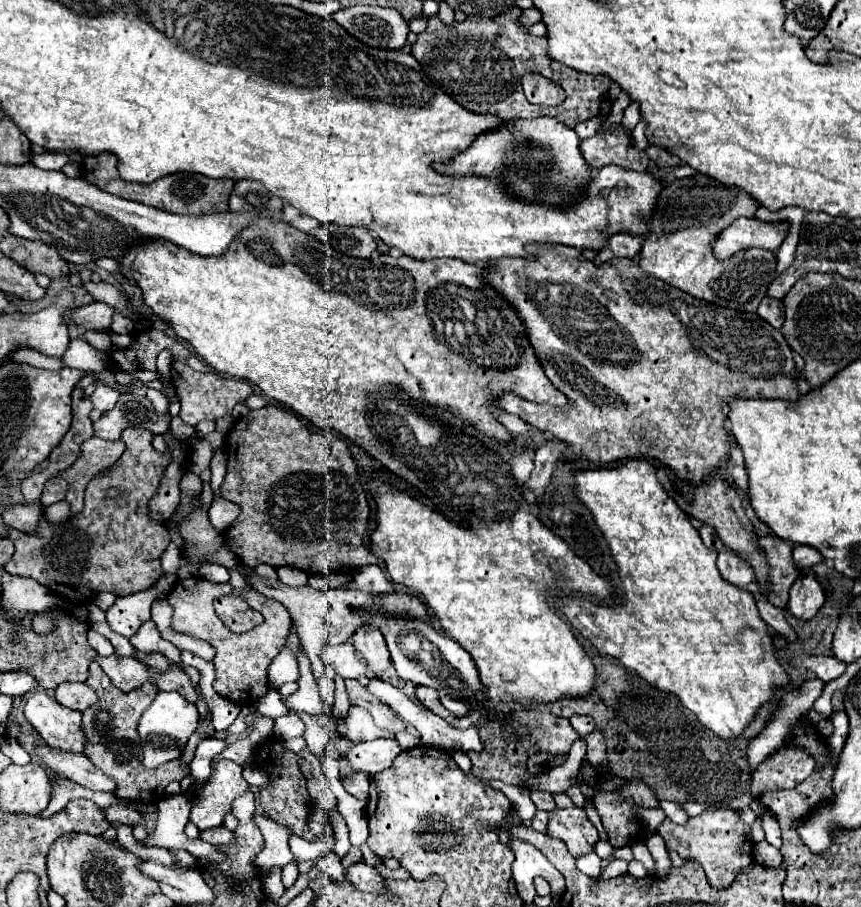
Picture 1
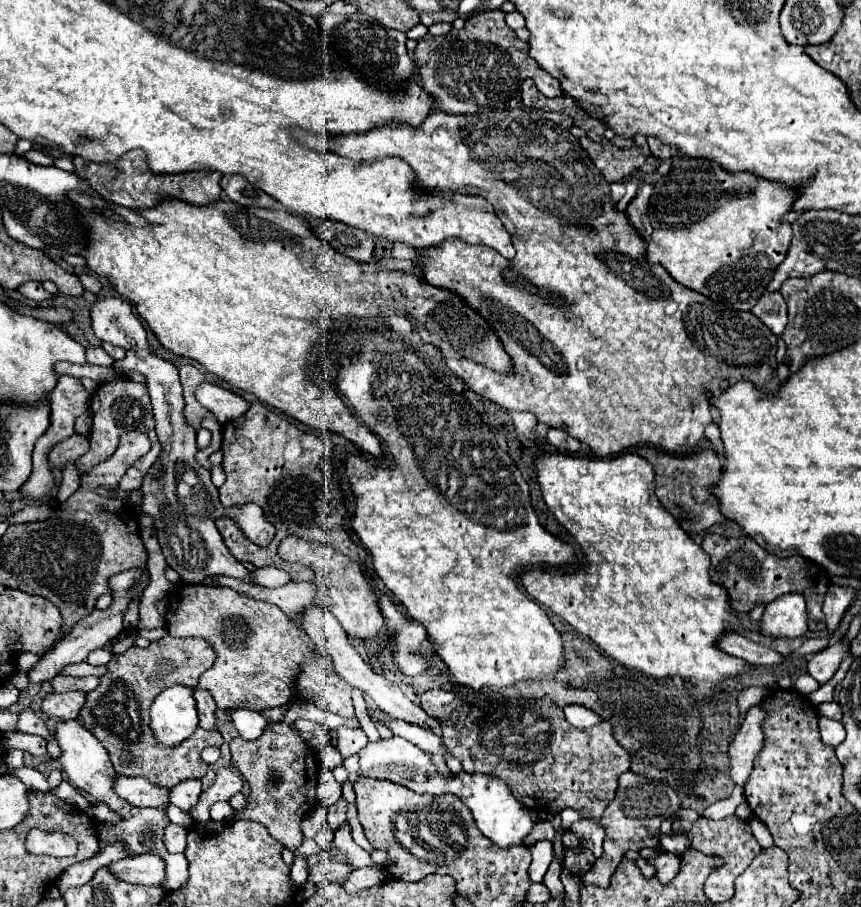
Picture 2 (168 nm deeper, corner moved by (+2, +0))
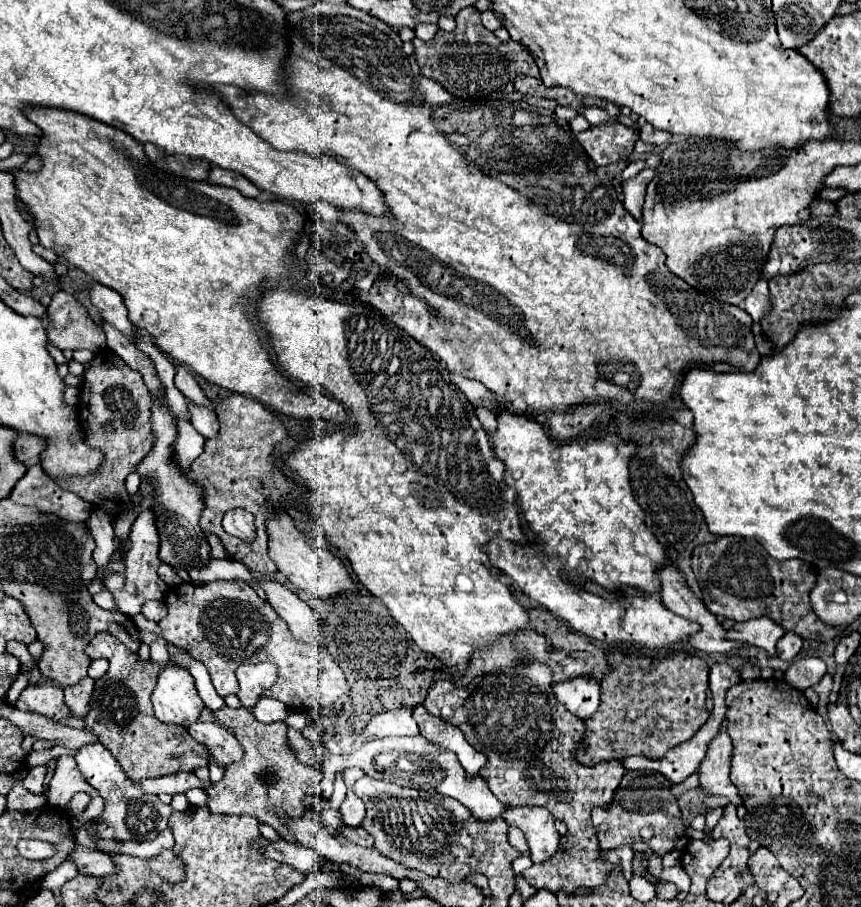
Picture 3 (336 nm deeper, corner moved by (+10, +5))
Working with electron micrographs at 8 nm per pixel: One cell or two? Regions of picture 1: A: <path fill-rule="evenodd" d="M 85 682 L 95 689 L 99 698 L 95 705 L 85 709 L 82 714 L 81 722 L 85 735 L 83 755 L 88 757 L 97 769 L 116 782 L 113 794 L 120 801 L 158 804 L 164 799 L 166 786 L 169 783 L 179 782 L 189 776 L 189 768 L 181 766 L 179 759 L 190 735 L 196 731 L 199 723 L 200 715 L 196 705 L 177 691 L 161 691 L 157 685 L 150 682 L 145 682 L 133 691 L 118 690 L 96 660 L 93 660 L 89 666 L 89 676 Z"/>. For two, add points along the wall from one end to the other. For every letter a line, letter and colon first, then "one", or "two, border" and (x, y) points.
A: two, border (159, 690), (137, 720), (141, 762), (147, 767), (154, 767), (169, 760), (178, 760)

